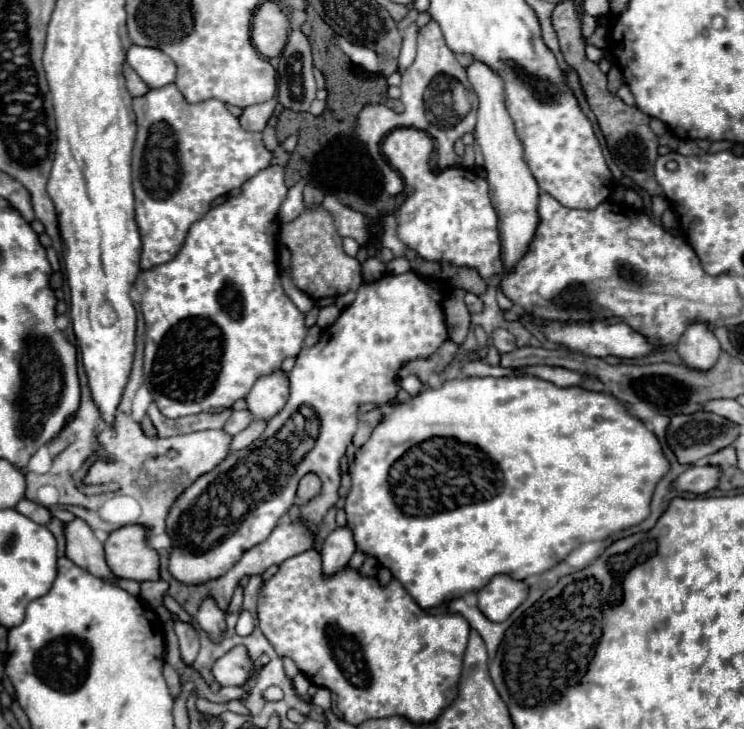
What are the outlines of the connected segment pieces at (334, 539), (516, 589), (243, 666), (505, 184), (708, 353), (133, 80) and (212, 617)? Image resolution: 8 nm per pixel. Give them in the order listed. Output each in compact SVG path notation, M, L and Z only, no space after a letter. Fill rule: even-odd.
M347 527L335 529L327 539L321 549L321 559L323 559L323 575L331 577L339 573L341 569L347 567L351 555L355 553L355 541L353 535Z
M495 575L491 583L477 593L477 599L477 607L487 619L503 621L527 599L527 585L507 575Z
M235 647L213 663L211 673L219 685L243 685L255 669L257 665L249 659L247 649Z
M473 61L467 67L469 83L479 99L477 111L477 127L475 127L475 143L481 147L485 159L485 171L489 181L489 193L493 207L499 215L499 237L501 237L501 259L505 267L513 267L521 255L527 251L527 245L533 239L535 227L539 223L537 217L537 199L539 185L531 175L525 159L523 159L523 143L515 135L515 123L511 123L511 115L507 115L505 95L503 95L503 79L491 71L485 63Z
M693 323L681 335L677 343L677 353L685 367L691 367L695 371L709 371L721 355L721 345L707 329L707 325Z
M127 63L123 67L123 73L125 73L125 79L127 79L127 89L133 97L145 95L149 91L149 87L143 83L143 79L139 79L139 75L135 75L135 71L131 71L131 67Z
M205 599L199 613L197 613L197 623L199 627L213 639L215 643L223 641L227 633L227 621L225 621L225 611L221 611L213 599Z

